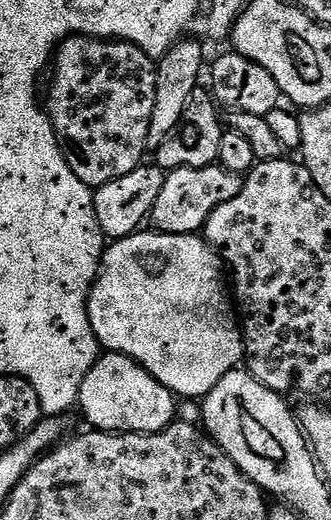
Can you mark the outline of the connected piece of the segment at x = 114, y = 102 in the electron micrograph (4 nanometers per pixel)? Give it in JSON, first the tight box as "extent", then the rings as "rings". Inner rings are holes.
{"extent":[47,35,157,189],"rings":[[[71,35],[56,48],[56,63],[47,110],[75,177],[96,189],[142,166],[157,89],[154,60],[133,43]]]}

